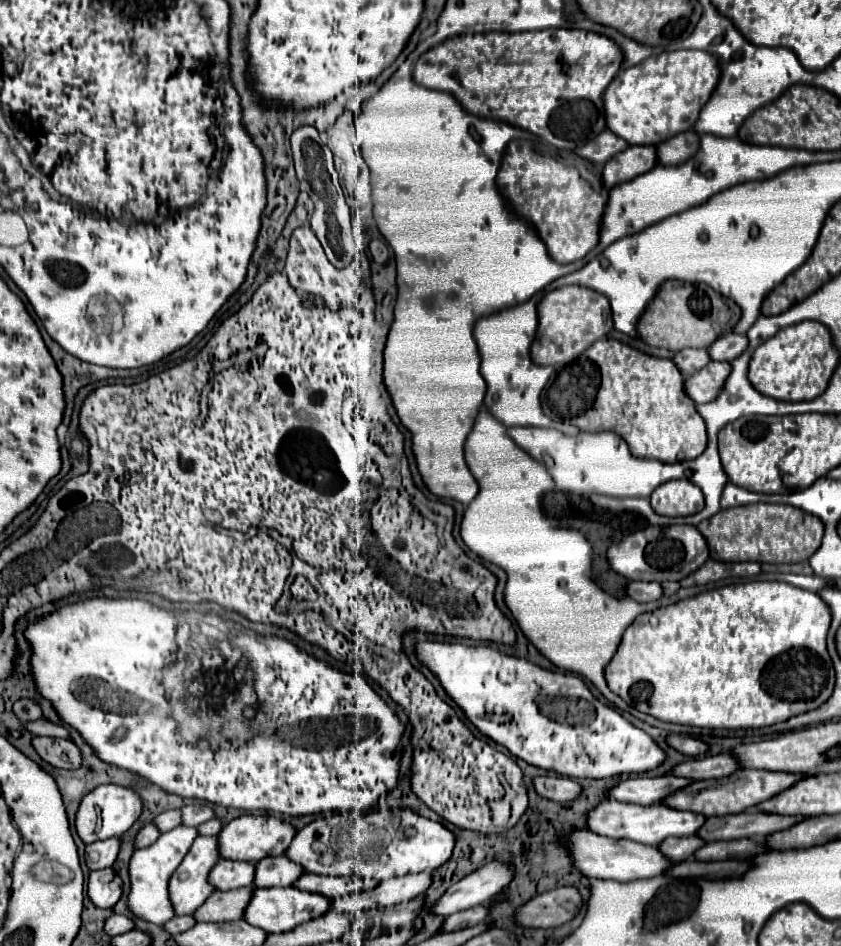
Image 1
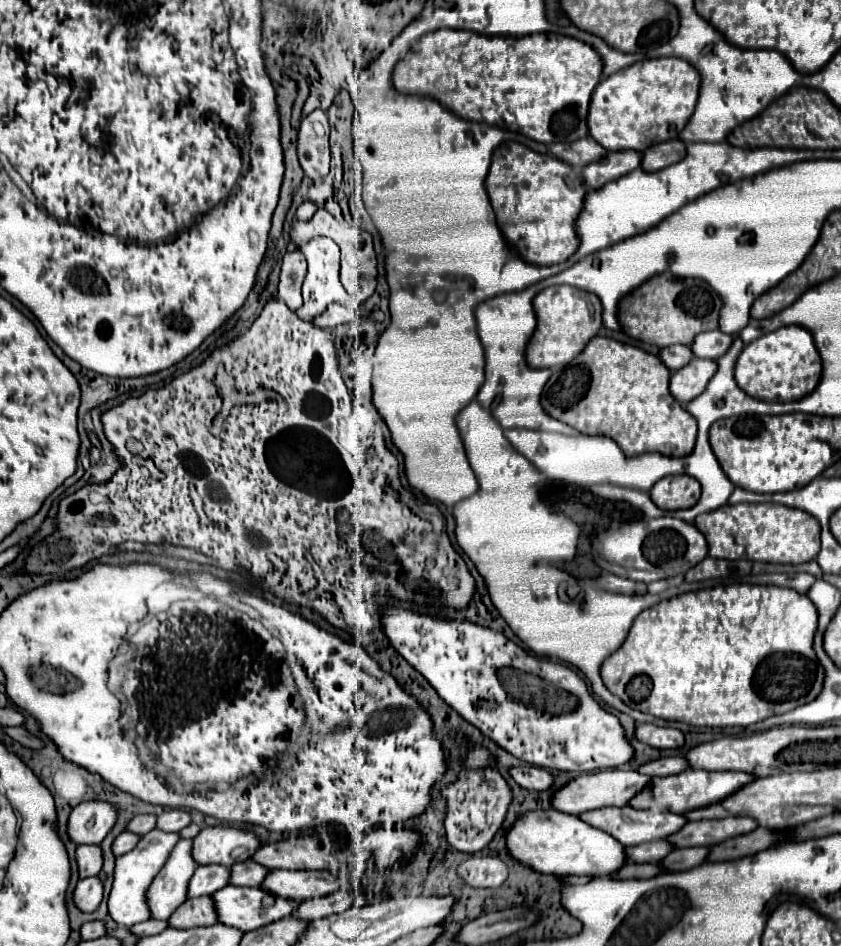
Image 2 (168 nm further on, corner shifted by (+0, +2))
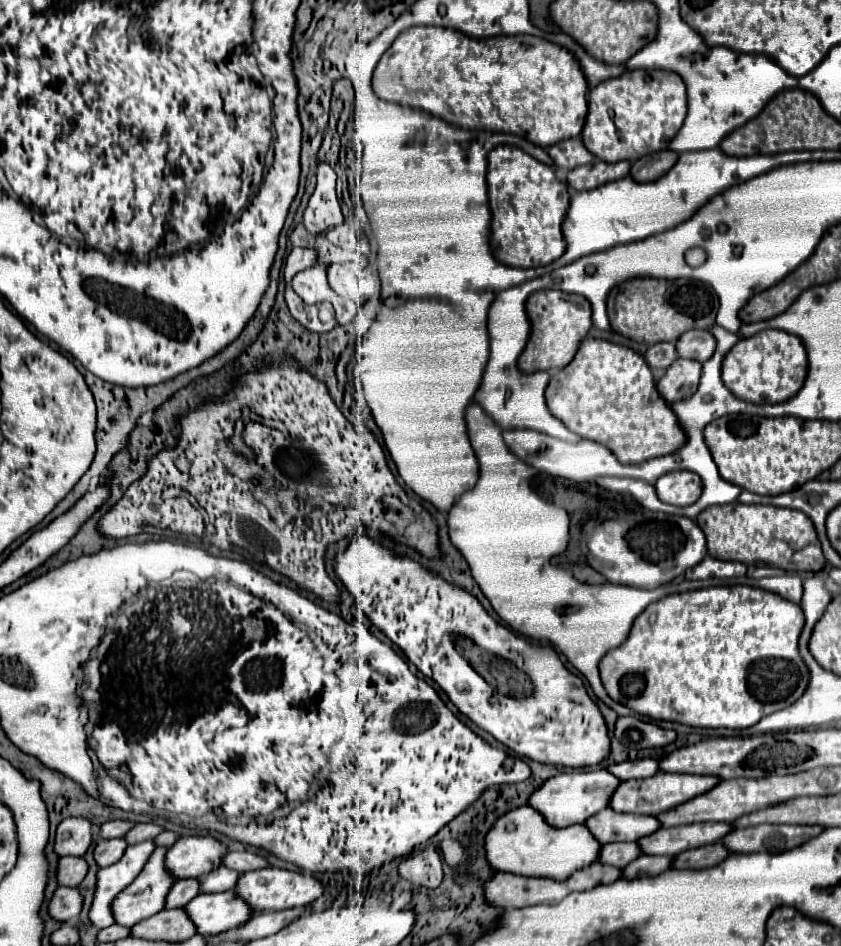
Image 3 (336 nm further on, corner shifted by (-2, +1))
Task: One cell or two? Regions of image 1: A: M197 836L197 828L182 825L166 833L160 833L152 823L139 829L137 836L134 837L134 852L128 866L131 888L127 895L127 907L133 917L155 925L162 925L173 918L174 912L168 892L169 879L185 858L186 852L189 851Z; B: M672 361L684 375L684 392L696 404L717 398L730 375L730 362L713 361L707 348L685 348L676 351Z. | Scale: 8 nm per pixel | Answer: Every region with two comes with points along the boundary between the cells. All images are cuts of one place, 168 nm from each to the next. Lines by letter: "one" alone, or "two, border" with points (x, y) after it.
A: two, border (160, 833), (147, 846), (134, 850)
B: two, border (712, 360), (709, 360), (700, 369), (685, 378)

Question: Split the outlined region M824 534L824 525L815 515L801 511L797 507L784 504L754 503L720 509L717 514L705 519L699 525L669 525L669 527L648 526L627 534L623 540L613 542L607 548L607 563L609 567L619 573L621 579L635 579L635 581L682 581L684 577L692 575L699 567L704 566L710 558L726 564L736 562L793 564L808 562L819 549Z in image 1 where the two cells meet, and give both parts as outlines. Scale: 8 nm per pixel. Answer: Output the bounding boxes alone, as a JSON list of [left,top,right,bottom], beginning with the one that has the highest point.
[[696,503,824,564],[607,525,710,581]]

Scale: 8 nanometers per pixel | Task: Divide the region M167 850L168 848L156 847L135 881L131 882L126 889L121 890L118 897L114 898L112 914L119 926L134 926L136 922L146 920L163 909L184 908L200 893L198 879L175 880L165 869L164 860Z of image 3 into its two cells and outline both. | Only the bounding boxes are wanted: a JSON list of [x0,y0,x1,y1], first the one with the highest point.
[[112,847,175,926],[164,879,199,909]]

